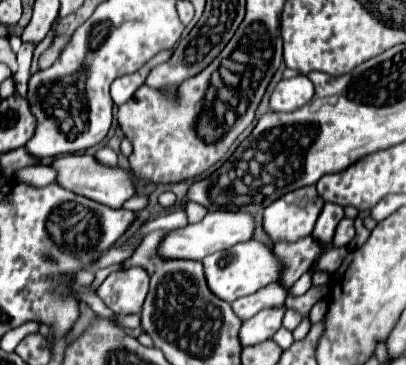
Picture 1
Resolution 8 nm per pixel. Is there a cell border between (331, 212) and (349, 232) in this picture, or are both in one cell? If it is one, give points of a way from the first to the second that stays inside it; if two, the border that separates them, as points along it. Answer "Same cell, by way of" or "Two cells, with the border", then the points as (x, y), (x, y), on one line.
Two cells, with the border (332, 245), (335, 230), (338, 228), (339, 222), (344, 217)

